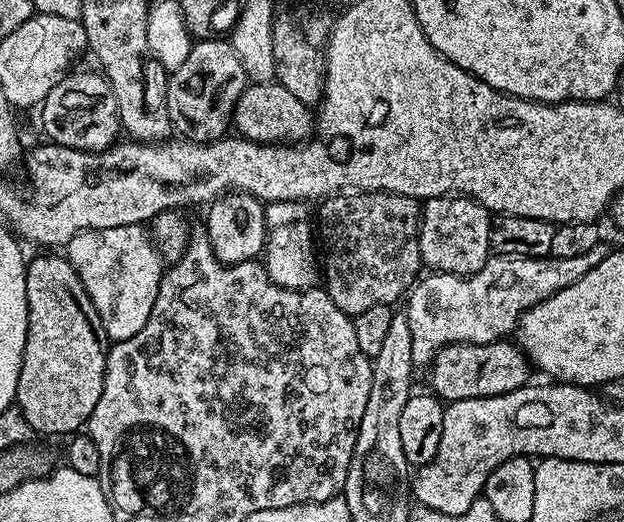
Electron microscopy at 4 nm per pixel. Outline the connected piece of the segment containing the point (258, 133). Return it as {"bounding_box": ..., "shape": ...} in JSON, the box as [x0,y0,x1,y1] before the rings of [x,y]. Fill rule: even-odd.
{"bounding_box":[230,80,314,144],"shape":[[[271,80],[268,82],[252,82],[245,85],[242,96],[238,96],[236,107],[232,109],[230,119],[235,133],[242,138],[249,138],[252,142],[261,144],[300,144],[313,133],[314,114],[311,114],[309,103],[298,100],[291,92],[286,92],[286,88],[279,82]]]}

